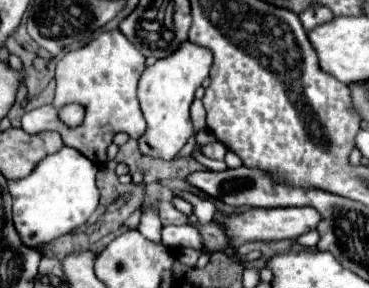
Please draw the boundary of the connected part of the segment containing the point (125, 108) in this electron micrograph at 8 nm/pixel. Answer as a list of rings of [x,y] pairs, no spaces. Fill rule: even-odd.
[[[109,30],[99,34],[95,40],[85,44],[79,50],[67,52],[55,70],[57,90],[51,106],[43,106],[39,110],[31,110],[23,116],[23,130],[29,134],[55,130],[63,136],[63,142],[83,156],[87,156],[93,164],[101,164],[105,160],[105,150],[113,142],[117,132],[127,132],[131,138],[139,138],[145,132],[145,118],[141,114],[139,98],[137,98],[137,82],[147,68],[147,58],[121,34],[121,30]],[[63,104],[81,104],[85,108],[85,120],[81,126],[69,128],[59,120],[59,110]]]

